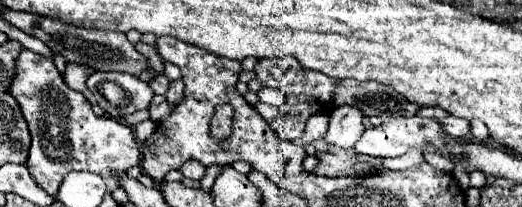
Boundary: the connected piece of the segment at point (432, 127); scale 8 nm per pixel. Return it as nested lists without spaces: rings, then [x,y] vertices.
[[[415,115],[409,119],[389,121],[381,123],[379,127],[365,129],[361,139],[355,143],[355,151],[371,157],[399,157],[411,147],[425,149],[427,141],[431,141],[437,149],[443,151],[445,157],[449,157],[443,145],[445,137],[447,135],[435,119]]]

